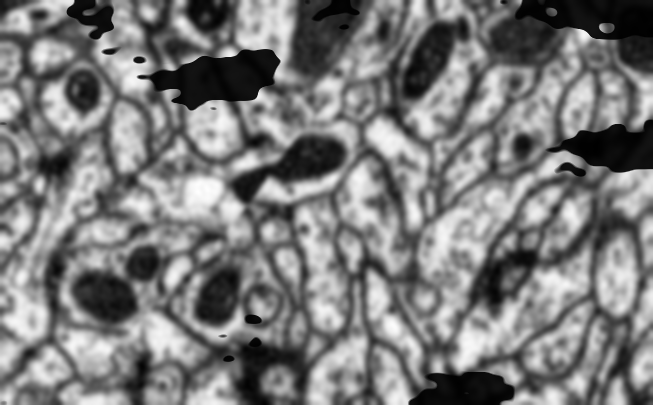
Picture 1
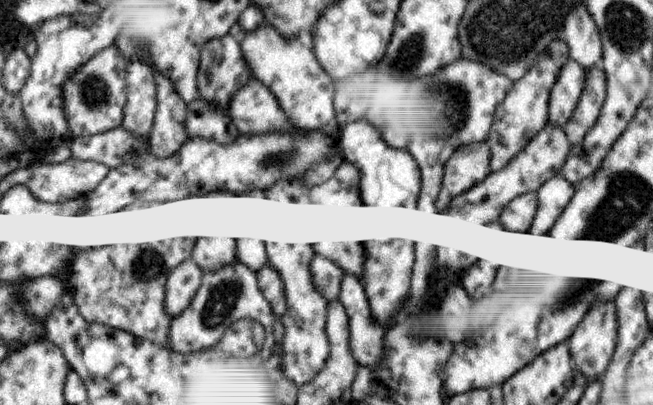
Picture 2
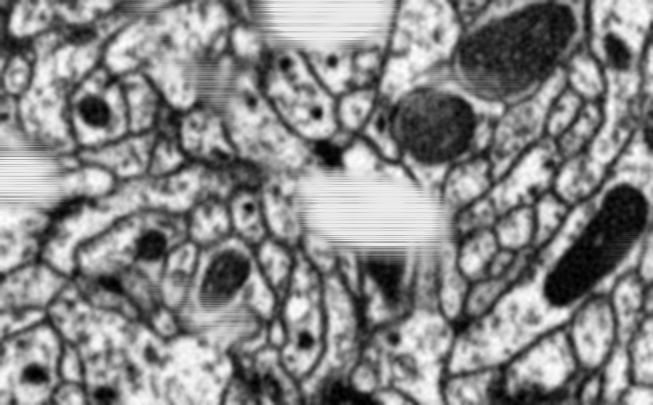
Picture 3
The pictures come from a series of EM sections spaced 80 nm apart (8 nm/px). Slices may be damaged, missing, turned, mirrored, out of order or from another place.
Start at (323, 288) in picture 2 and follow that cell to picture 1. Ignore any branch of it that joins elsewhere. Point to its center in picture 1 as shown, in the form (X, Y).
(351, 248)

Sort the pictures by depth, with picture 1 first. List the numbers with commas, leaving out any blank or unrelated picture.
1, 2, 3

